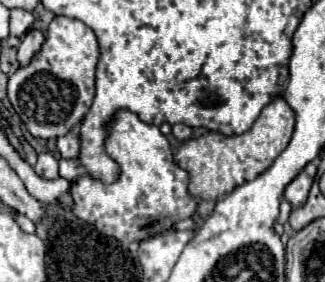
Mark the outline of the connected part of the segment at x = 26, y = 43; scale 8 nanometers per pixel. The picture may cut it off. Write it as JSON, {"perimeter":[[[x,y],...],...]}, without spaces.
{"perimeter":[[[34,28],[28,30],[18,46],[18,62],[28,64],[36,56],[36,52],[40,50],[42,42],[44,42],[44,34],[40,30],[34,30]]]}

